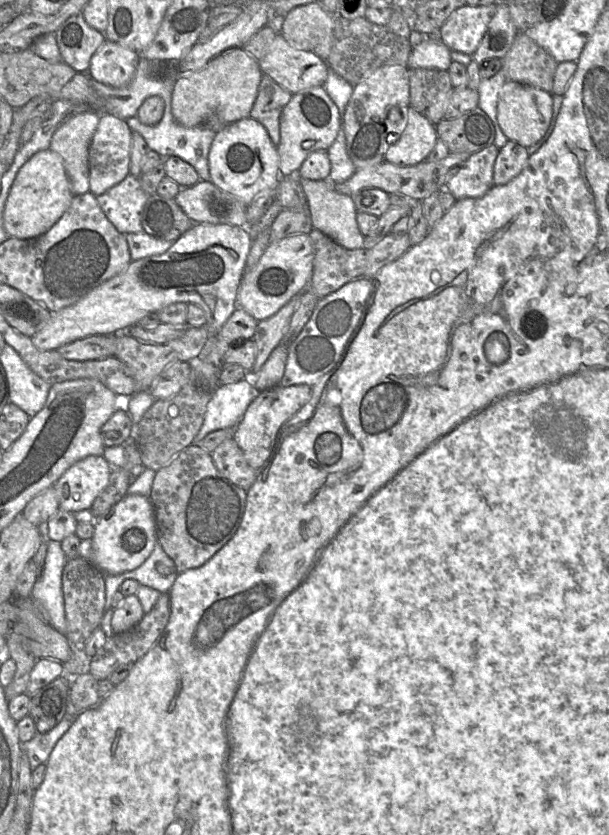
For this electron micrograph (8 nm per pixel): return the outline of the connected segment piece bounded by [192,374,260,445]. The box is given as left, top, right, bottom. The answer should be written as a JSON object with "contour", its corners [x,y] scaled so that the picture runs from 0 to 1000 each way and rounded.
{"contour":[[[407,448],[388,459],[360,461],[338,486],[333,508],[315,533],[346,517],[384,514],[425,469],[411,460]]]}

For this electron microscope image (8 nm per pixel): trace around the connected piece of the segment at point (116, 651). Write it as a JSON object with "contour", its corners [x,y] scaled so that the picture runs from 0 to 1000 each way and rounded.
{"contour":[[[278,709],[264,710],[263,715],[250,729],[236,735],[232,744],[215,753],[186,759],[174,764],[174,769],[159,783],[149,788],[146,806],[159,814],[177,813],[184,805],[202,795],[222,794],[232,789],[253,772],[268,758],[279,739],[279,715]]]}

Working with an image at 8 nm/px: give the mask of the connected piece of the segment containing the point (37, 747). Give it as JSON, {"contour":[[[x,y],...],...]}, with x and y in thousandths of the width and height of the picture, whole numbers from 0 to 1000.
{"contour":[[[107,856],[100,865],[77,878],[61,878],[54,885],[36,890],[36,901],[44,904],[53,923],[64,916],[76,915],[94,889],[115,873],[120,865],[122,860]]]}

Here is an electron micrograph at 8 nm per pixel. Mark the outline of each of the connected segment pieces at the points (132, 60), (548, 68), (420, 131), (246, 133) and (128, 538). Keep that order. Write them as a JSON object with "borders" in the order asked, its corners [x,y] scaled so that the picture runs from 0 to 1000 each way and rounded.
{"borders":[[[[171,48],[153,65],[143,90],[163,99],[202,104],[220,92],[228,75],[228,63]]],[[[857,38],[849,41],[836,61],[824,69],[824,84],[833,89],[834,97],[885,105],[903,111],[908,107],[915,78],[913,72],[897,60]]],[[[672,128],[667,152],[657,164],[639,172],[631,192],[652,199],[683,198],[700,190],[718,164],[714,149]]],[[[411,140],[371,150],[355,159],[342,184],[345,218],[365,230],[409,244],[430,231],[455,226],[458,187],[438,156]]],[[[227,592],[205,593],[172,618],[159,620],[153,631],[146,673],[169,687],[195,689],[227,680],[259,649],[251,606],[245,596]]]]}

